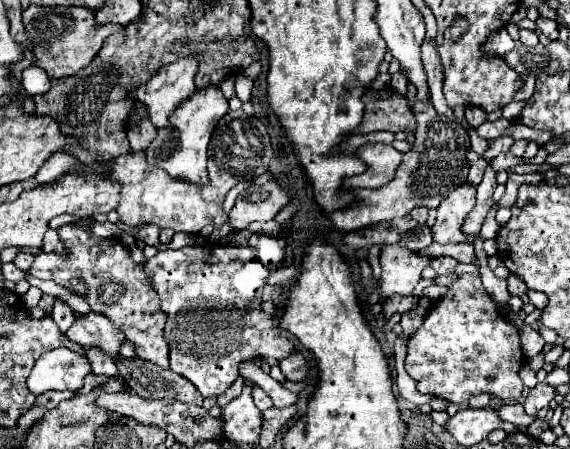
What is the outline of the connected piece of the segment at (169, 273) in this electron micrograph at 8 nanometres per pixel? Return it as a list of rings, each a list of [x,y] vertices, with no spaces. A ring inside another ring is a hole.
[[[252,235],[246,245],[236,247],[220,245],[220,243],[204,243],[204,245],[188,245],[182,249],[158,249],[158,253],[144,263],[146,275],[156,287],[162,303],[162,311],[166,311],[166,341],[170,345],[170,369],[178,375],[186,377],[204,397],[222,395],[238,377],[238,367],[242,361],[258,359],[258,357],[274,357],[284,359],[294,351],[294,345],[288,341],[286,333],[278,329],[272,315],[262,311],[260,293],[268,273],[278,269],[284,261],[284,243],[272,235]],[[222,259],[230,259],[230,275],[222,273]]]

